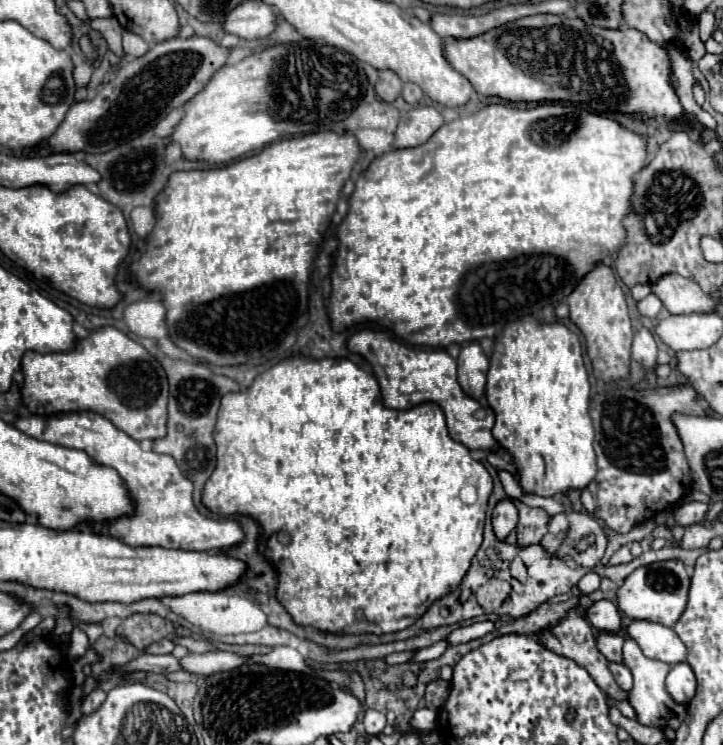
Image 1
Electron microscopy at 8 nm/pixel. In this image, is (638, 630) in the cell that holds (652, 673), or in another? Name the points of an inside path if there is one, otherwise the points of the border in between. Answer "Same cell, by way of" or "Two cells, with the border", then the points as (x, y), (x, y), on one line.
Two cells, with the border (626, 637), (636, 641), (641, 651), (649, 659), (662, 661), (666, 666)

